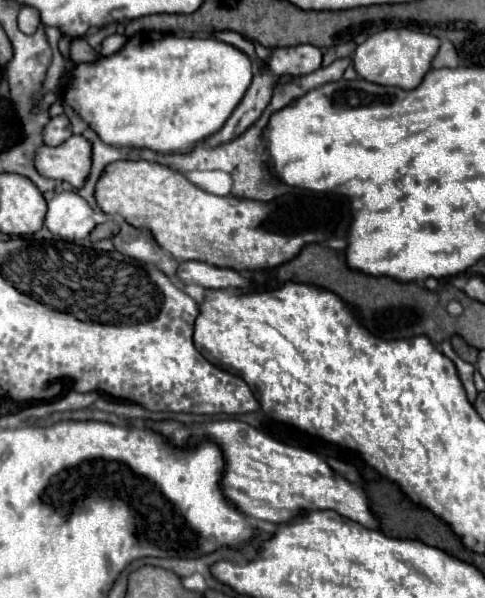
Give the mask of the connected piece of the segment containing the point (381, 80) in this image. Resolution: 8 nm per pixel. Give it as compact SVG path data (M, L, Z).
M389 28L369 36L363 44L355 48L353 68L359 78L381 84L381 86L397 86L401 90L413 90L419 86L425 72L431 68L431 60L439 50L439 40L429 34L413 32L407 28Z

